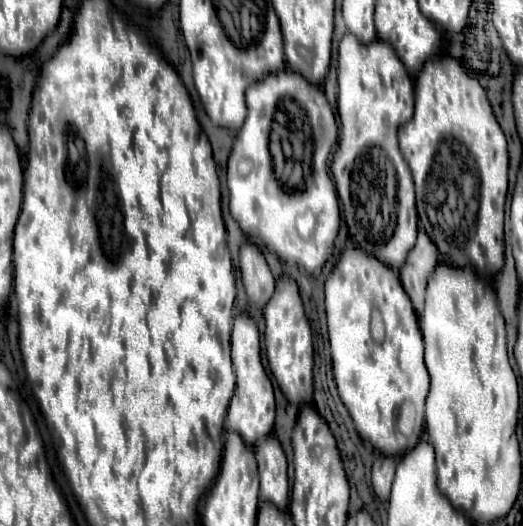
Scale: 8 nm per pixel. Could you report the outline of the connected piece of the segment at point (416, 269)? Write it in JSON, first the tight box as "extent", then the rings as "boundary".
{"extent":[400,226,438,314],"boundary":[[[420,226],[418,230],[418,240],[416,246],[410,250],[404,266],[400,268],[400,280],[410,296],[414,310],[420,314],[424,308],[424,288],[426,288],[426,278],[438,264],[438,250],[434,248],[434,242],[426,234],[426,230]]]}

